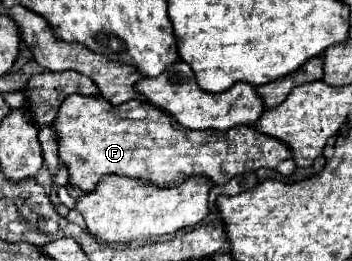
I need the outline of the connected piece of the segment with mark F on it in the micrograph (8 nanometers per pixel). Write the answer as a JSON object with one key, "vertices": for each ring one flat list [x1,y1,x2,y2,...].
{"vertices":[[83,94,65,98,53,122,59,146,57,154,69,170,69,184,83,192,93,192,101,176,107,174,141,178,159,188,173,188,195,174,203,174,221,186,237,174,259,168,271,168,283,176,295,170,291,150,281,140,269,138,251,126,235,126,225,132,183,130,179,126,171,114,165,114,149,102,131,100,121,106,111,106,101,96]]}

